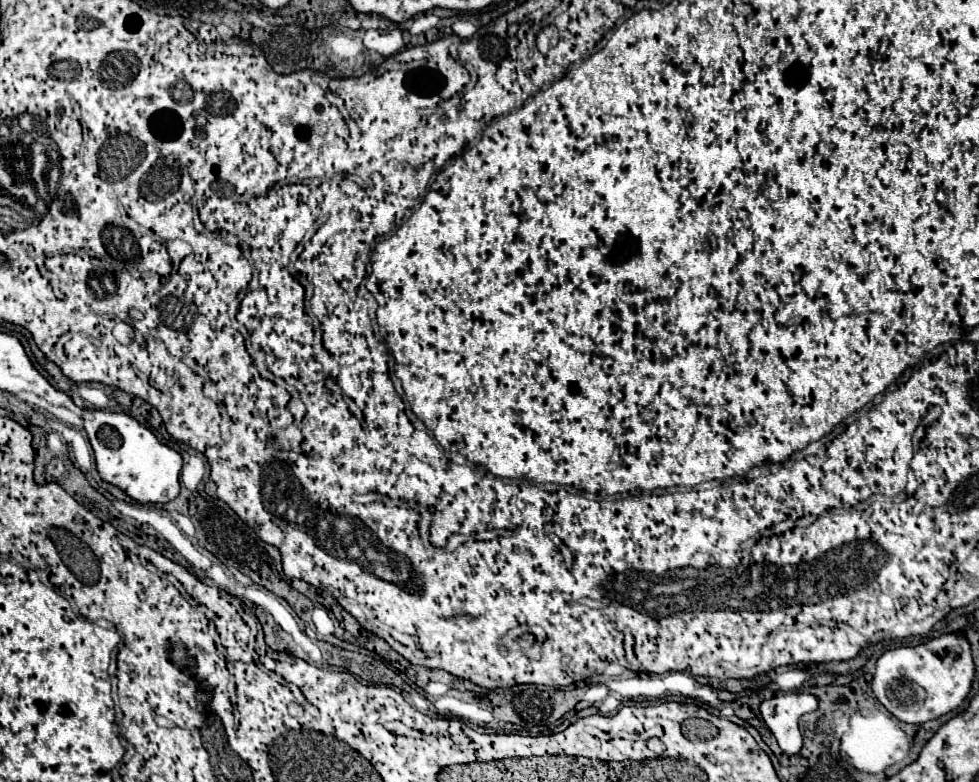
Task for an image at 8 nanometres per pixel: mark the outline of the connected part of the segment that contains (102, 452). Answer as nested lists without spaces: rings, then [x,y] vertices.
[[[97,411],[97,419],[83,425],[95,451],[97,471],[103,481],[123,489],[139,503],[167,503],[179,495],[179,473],[183,465],[181,455],[159,443],[157,437],[131,415]]]

